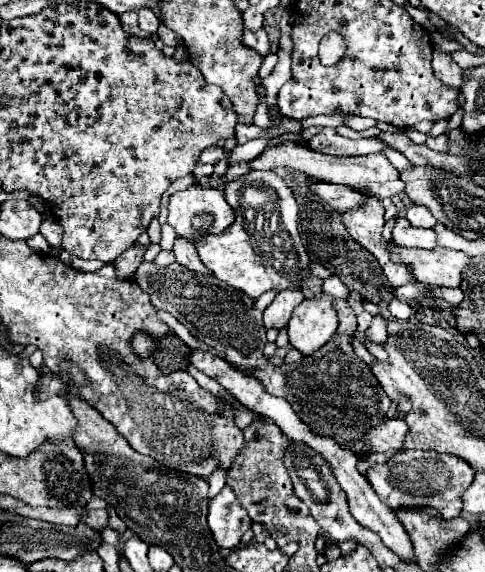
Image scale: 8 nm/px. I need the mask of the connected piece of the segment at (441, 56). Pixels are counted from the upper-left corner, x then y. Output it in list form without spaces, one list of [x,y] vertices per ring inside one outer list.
[[[440,49],[432,51],[432,71],[434,75],[450,87],[460,89],[460,67],[452,61],[450,53],[444,53]]]

